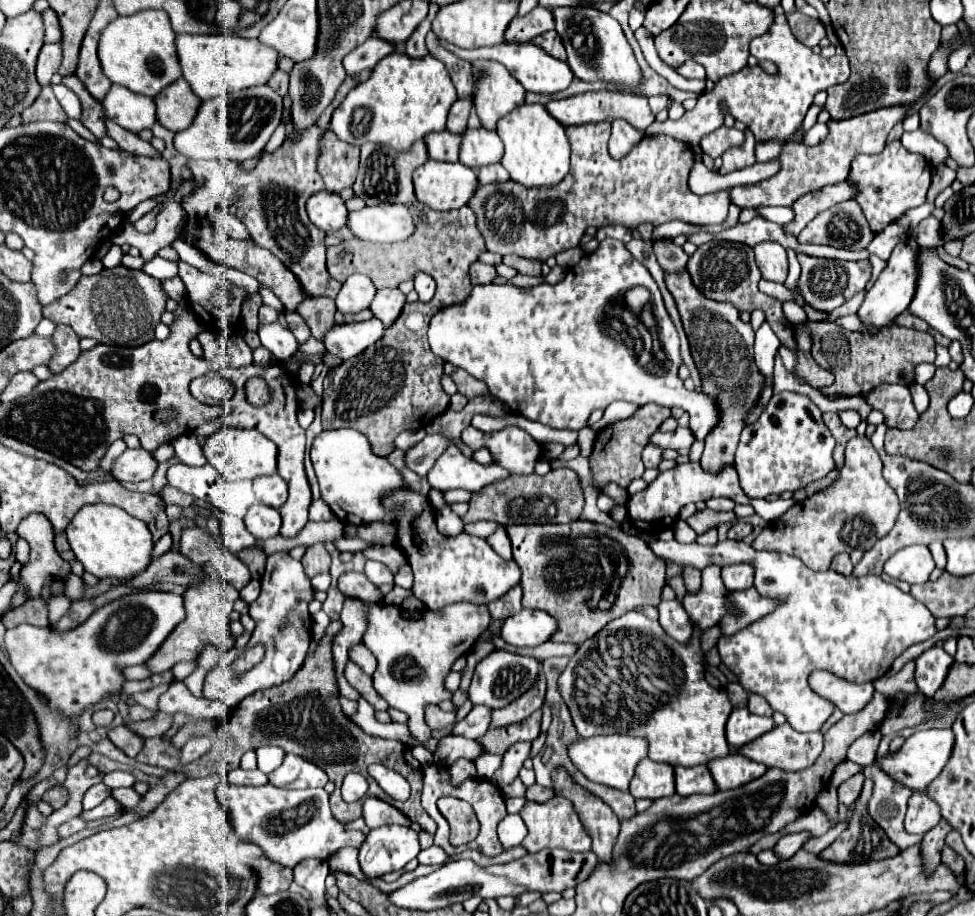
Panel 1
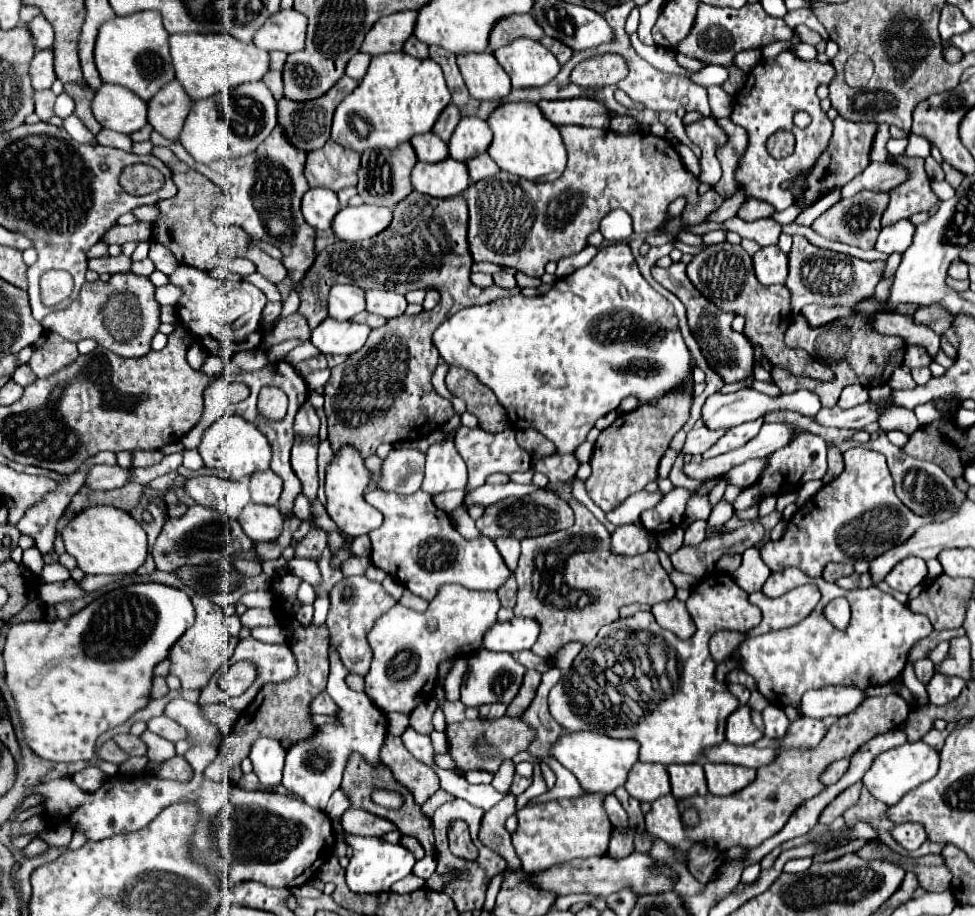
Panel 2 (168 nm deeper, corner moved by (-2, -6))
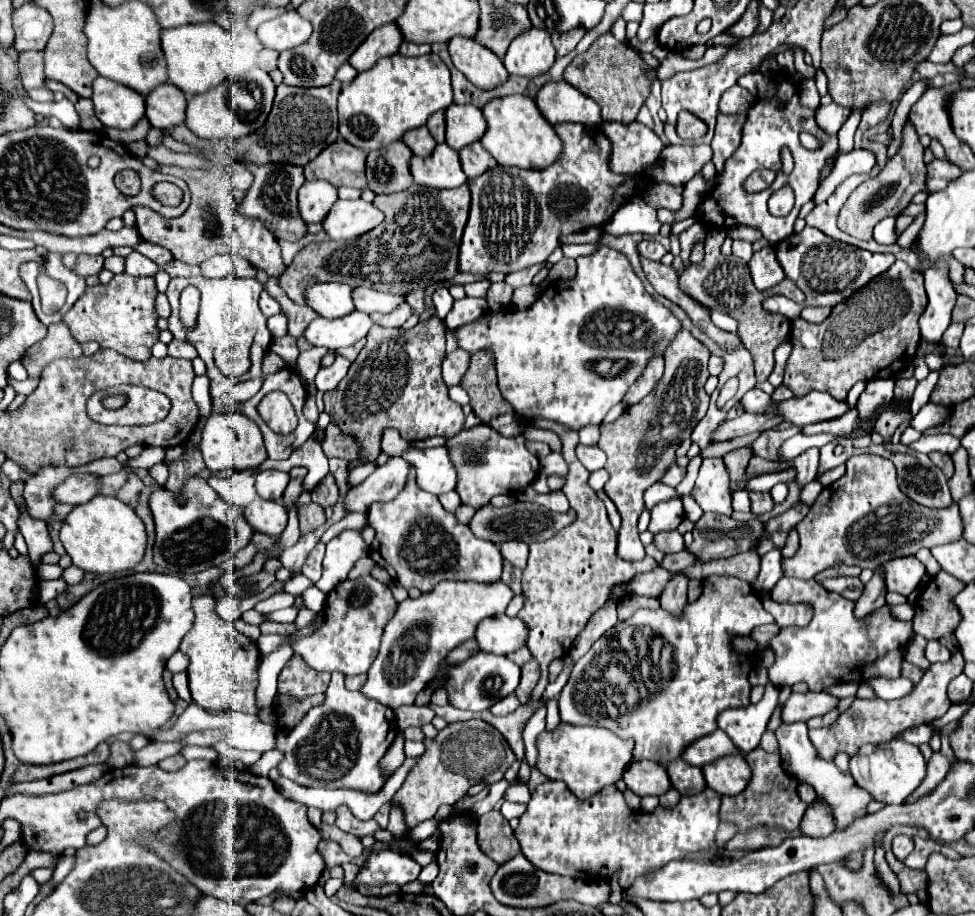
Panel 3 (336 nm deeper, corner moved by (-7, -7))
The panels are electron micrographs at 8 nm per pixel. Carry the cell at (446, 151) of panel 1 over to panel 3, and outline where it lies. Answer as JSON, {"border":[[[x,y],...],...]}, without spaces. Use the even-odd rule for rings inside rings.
{"border":[[[422,126],[422,128],[412,128],[408,130],[404,136],[402,136],[402,142],[412,150],[414,156],[420,156],[420,158],[426,158],[428,154],[432,154],[436,142],[434,138],[428,134],[428,128]]]}

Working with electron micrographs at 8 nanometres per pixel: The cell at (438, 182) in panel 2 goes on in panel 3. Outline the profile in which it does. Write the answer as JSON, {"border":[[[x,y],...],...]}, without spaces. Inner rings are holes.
{"border":[[[436,144],[428,158],[412,156],[410,174],[416,184],[430,188],[458,188],[468,180],[462,172],[458,152],[448,144]]]}

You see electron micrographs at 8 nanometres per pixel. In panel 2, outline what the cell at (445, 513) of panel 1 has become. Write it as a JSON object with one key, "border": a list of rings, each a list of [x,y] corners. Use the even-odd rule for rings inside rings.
{"border":[[[505,483],[505,485],[481,485],[477,489],[471,489],[469,493],[465,493],[465,501],[463,501],[463,507],[469,509],[471,505],[493,505],[501,499],[507,499],[507,497],[523,497],[527,493],[533,493],[537,491],[539,487],[535,483],[531,485],[519,485],[519,483]]]}

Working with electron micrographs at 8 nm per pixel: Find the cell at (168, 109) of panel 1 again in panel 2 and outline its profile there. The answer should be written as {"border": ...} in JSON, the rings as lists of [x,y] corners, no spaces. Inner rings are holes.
{"border":[[[171,81],[149,101],[149,123],[157,133],[175,141],[183,131],[191,105],[193,101],[187,97],[183,85]]]}

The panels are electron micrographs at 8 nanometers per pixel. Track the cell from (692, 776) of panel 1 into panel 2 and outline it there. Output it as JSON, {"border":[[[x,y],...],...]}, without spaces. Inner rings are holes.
{"border":[[[669,765],[667,767],[671,777],[671,793],[677,799],[685,799],[691,795],[707,795],[707,781],[703,767],[695,765]]]}

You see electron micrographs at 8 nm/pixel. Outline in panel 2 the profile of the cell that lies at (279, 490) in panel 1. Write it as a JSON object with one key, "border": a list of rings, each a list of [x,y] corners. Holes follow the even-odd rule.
{"border":[[[273,471],[253,473],[251,477],[251,499],[261,505],[277,505],[283,493],[283,485]]]}

